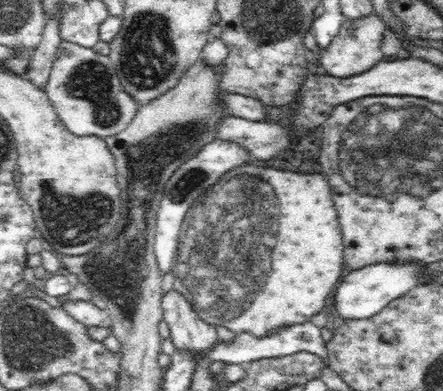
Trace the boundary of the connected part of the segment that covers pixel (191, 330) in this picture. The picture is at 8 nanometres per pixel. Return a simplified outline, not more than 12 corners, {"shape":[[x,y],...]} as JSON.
{"shape":[[164,288],[164,322],[176,349],[202,354],[217,342],[216,324],[192,296]]}

